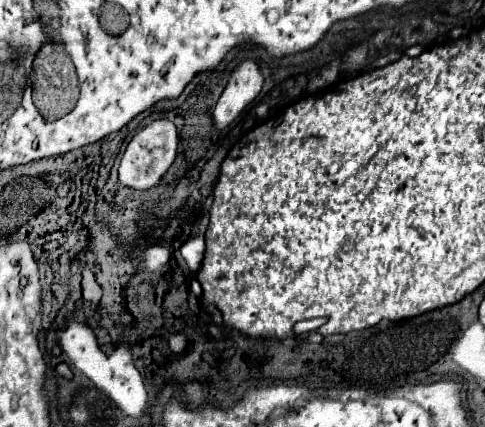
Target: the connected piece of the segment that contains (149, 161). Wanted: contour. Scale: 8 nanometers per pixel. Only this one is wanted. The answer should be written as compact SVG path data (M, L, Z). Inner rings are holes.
M158 119L158 121L150 123L148 127L138 131L134 135L134 139L128 143L126 153L120 161L120 169L118 169L120 183L124 187L136 189L136 191L146 191L146 189L154 187L162 179L162 175L170 169L170 165L174 163L176 149L178 149L178 131L176 131L174 123L166 121L166 119Z

